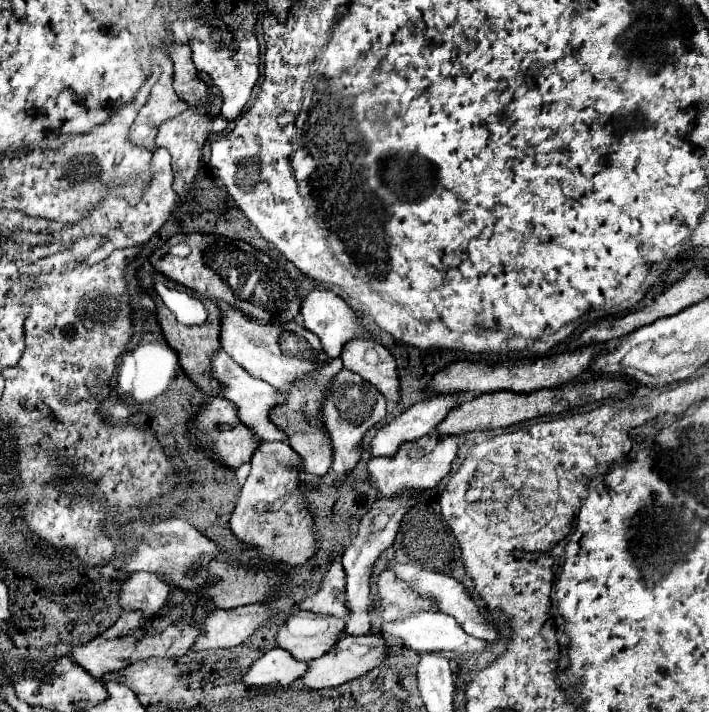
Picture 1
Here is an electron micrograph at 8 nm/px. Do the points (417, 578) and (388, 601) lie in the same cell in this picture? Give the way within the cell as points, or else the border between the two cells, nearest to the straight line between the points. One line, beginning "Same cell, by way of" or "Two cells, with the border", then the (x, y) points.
Two cells, with the border (390, 570), (394, 571), (400, 580), (406, 581), (408, 586), (418, 591), (419, 595), (434, 599), (438, 606), (440, 606), (441, 612)

